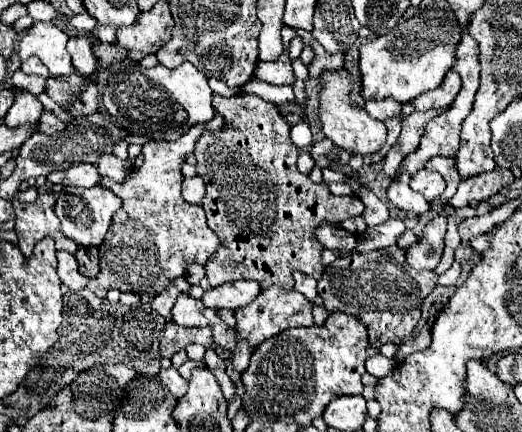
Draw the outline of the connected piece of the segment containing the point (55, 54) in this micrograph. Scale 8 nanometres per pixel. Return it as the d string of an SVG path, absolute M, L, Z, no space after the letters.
M33 23L27 35L19 41L17 55L21 61L35 55L49 69L51 77L75 73L71 53L67 51L67 35L55 23Z

